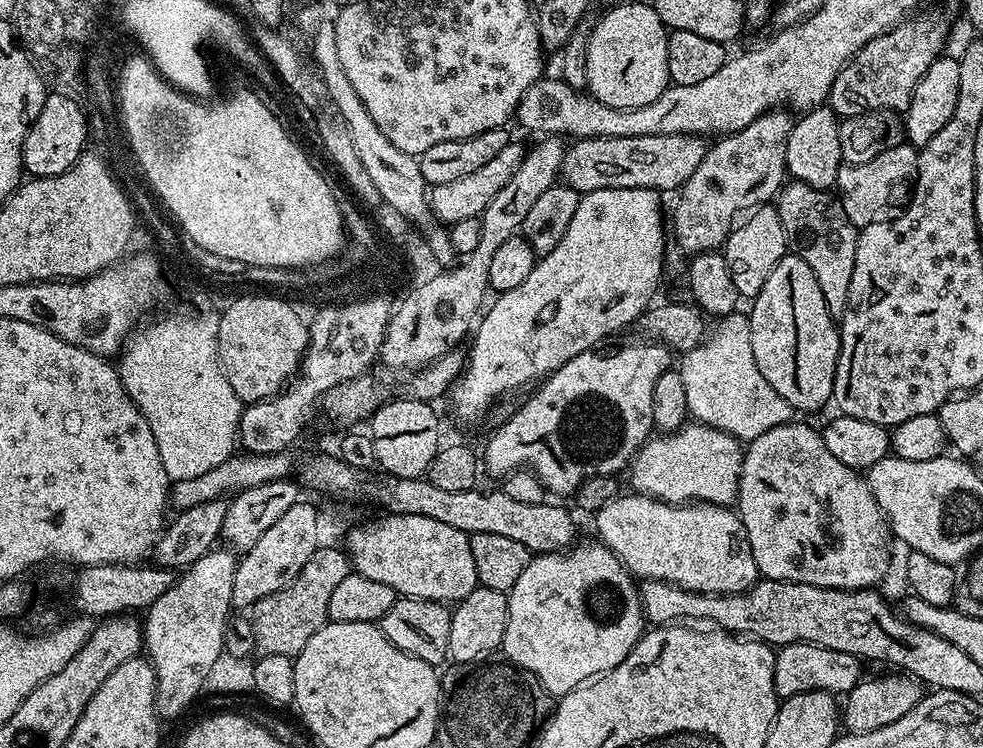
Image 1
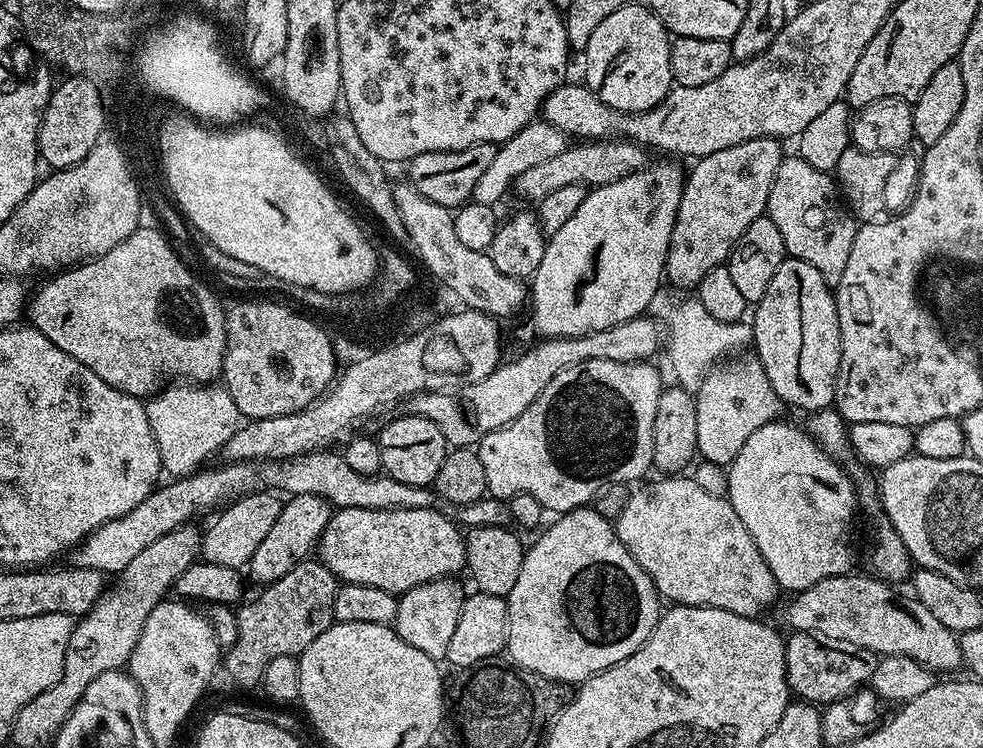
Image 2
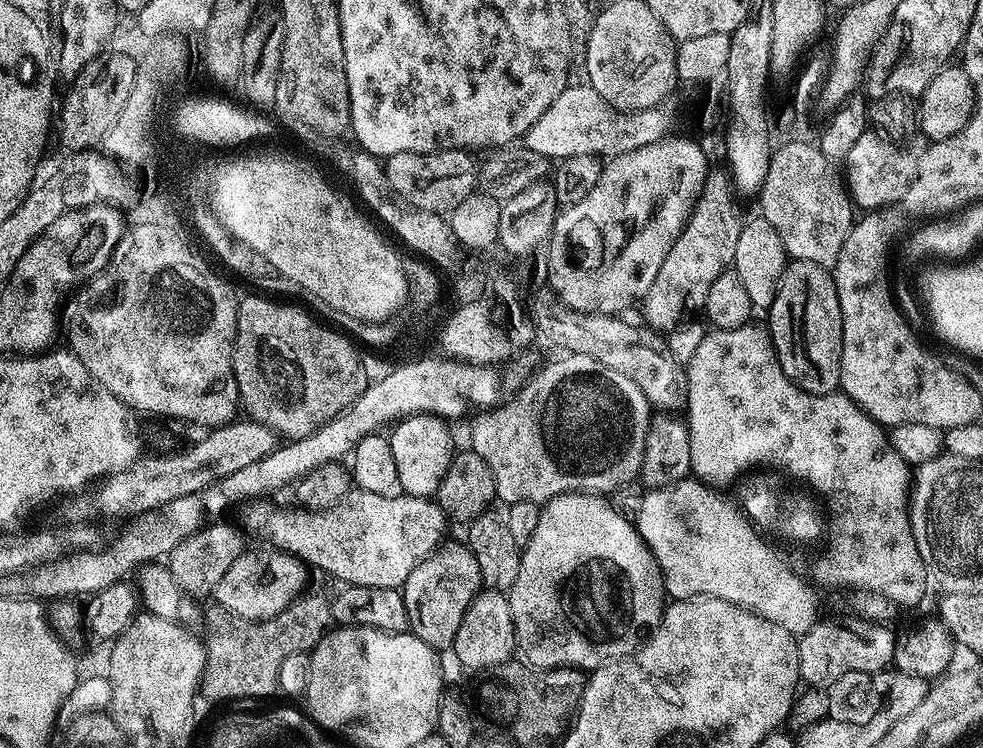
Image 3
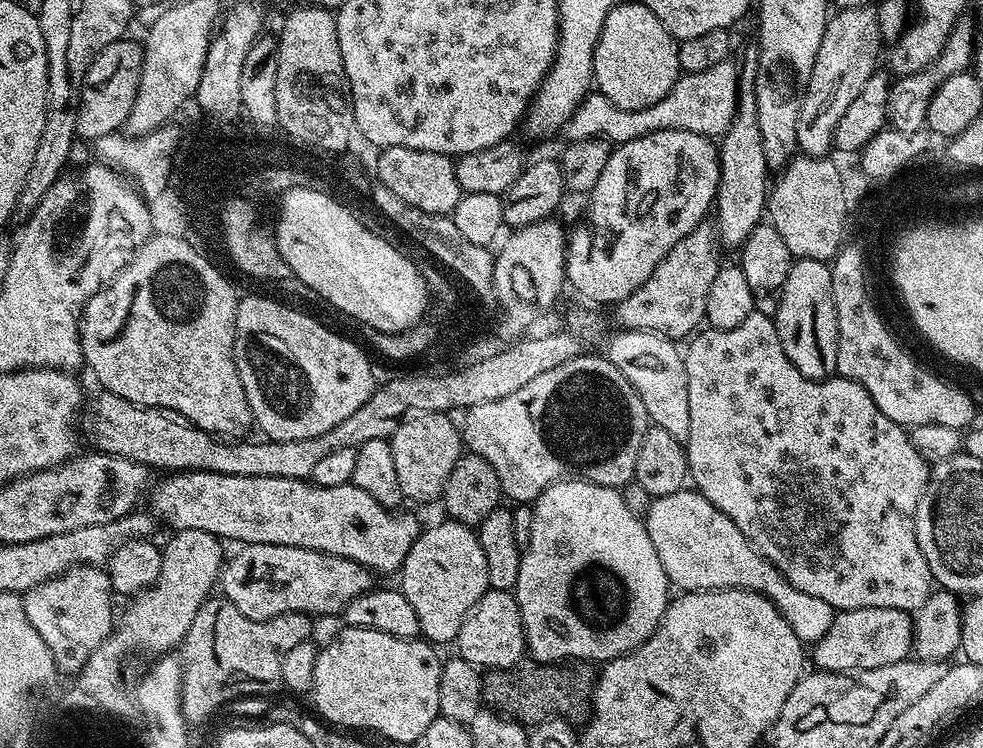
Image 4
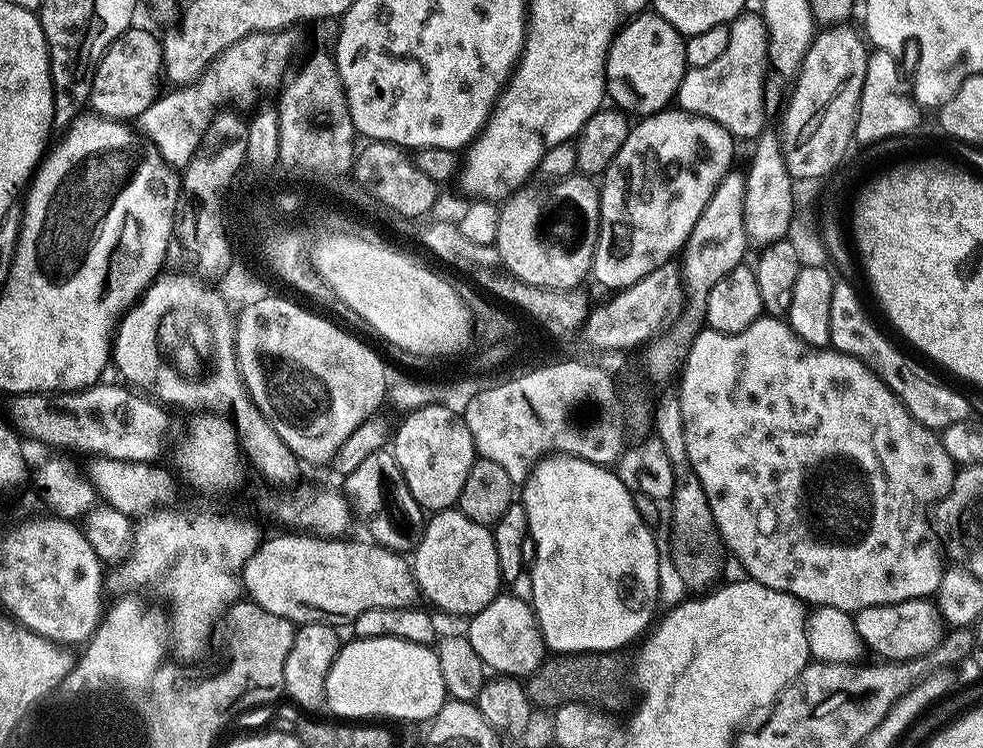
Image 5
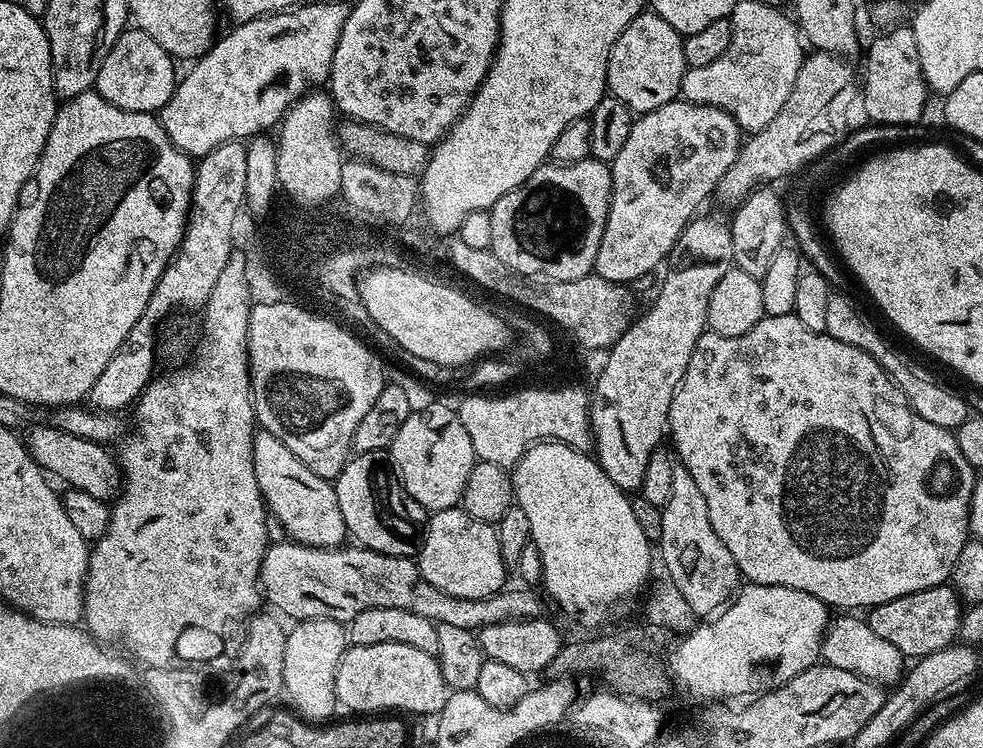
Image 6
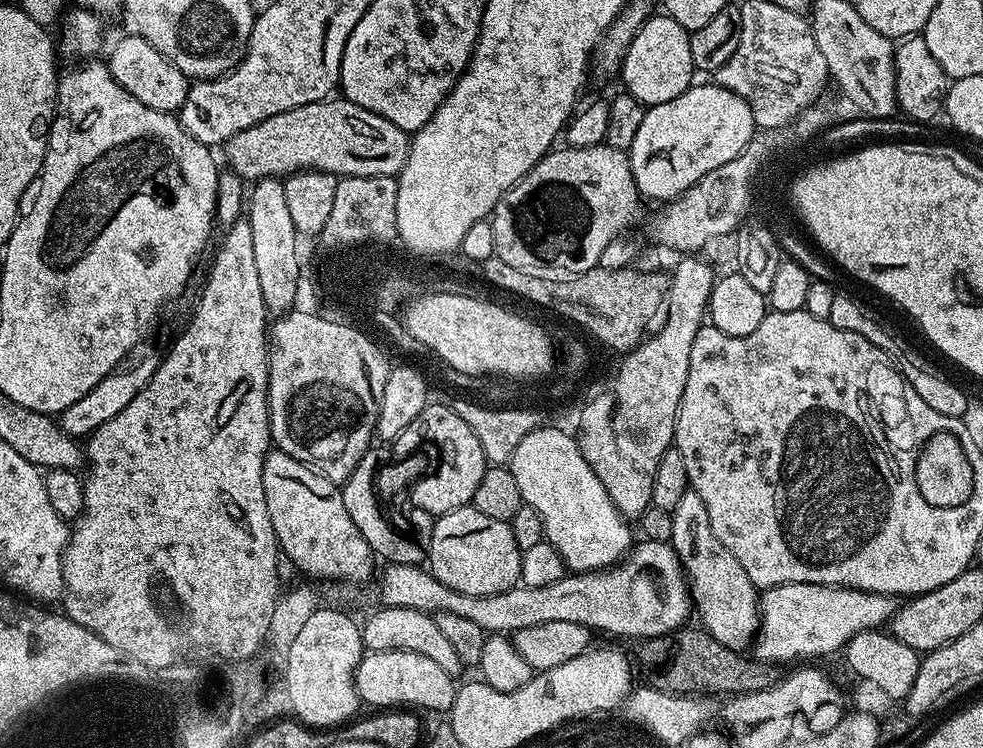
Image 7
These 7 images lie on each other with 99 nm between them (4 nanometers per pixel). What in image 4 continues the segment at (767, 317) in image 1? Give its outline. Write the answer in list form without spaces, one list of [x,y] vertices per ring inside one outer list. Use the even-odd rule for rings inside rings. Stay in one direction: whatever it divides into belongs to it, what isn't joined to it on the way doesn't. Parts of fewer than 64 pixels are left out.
[[[797,259],[793,263],[790,274],[786,274],[786,282],[780,288],[780,305],[774,319],[782,350],[786,350],[786,358],[794,362],[794,366],[803,376],[811,380],[827,380],[828,377],[837,375],[838,314],[834,310],[832,270],[825,261]]]

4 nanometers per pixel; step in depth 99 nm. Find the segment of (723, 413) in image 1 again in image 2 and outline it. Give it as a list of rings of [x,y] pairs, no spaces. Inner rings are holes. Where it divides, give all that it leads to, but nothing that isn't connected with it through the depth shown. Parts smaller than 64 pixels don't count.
[[[661,290],[650,298],[647,315],[660,321],[666,329],[666,352],[672,363],[672,372],[676,375],[675,383],[687,392],[695,394],[700,388],[700,381],[705,372],[717,362],[731,357],[735,348],[749,347],[752,344],[752,329],[747,323],[718,322],[711,314],[706,314],[706,306],[695,295],[688,294],[685,300],[679,300],[671,291]]]

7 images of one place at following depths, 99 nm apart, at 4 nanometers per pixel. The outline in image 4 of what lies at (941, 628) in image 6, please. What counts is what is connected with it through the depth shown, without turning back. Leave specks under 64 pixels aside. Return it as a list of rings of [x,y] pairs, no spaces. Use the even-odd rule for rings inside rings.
[[[859,608],[849,612],[837,611],[832,617],[830,630],[811,649],[815,667],[821,672],[851,672],[909,659],[912,652],[911,615],[893,608]]]

